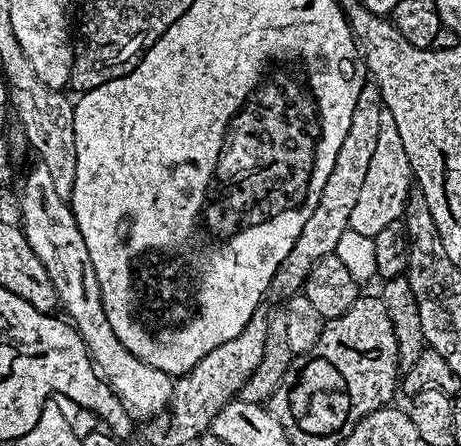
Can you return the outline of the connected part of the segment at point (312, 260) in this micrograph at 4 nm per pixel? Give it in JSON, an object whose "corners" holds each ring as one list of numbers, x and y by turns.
{"corners":[[364,82,361,93,357,96,357,104,353,108,353,116,349,120,349,132,345,132,345,140,337,151,333,172,329,172,329,180,325,180,325,188,321,188,321,200,317,200,317,208,313,208,309,220,305,220,305,228,301,228,297,244,289,248,289,256,281,260,271,281,270,293,276,294,280,300,292,298,294,294,302,291,303,283,306,282,311,269,321,259,334,255,337,240,341,240,341,236,349,229,357,196,361,196,361,184,365,184,369,163,373,160,373,151,377,149,377,135,381,133,381,116,384,113,381,92,374,82]]}

